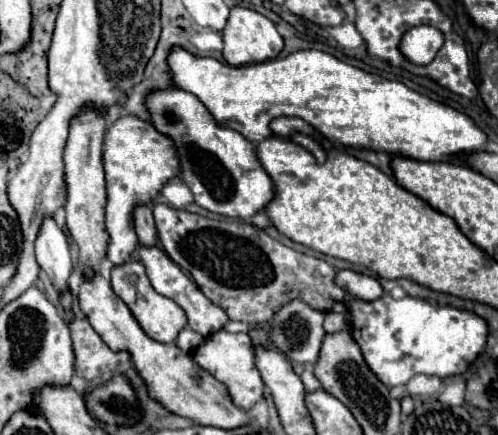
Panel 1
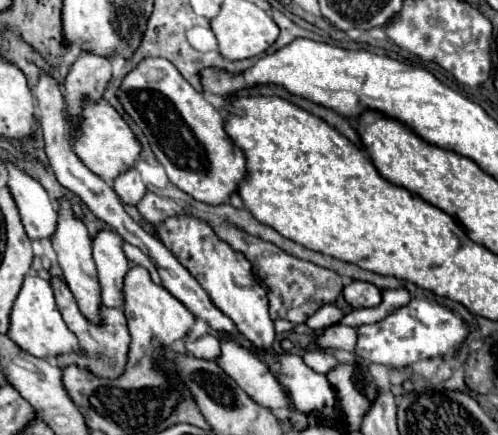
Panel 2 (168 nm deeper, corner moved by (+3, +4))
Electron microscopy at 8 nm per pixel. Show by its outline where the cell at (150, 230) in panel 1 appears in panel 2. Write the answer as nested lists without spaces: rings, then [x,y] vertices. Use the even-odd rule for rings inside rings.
[[[132,167],[132,169],[120,173],[120,175],[114,179],[114,191],[118,193],[118,197],[120,197],[124,203],[136,205],[136,201],[140,201],[140,197],[144,197],[144,193],[146,193],[146,185],[142,183],[140,173]]]

